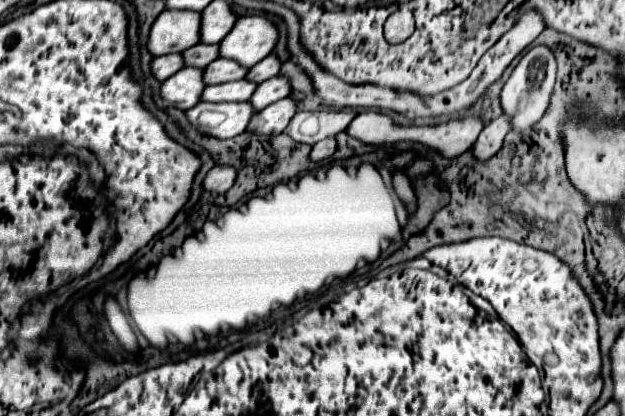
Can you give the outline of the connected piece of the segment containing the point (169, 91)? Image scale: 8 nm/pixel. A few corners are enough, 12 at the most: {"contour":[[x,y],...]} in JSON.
{"contour":[[183,67],[161,83],[161,99],[191,109],[203,91],[201,69]]}

